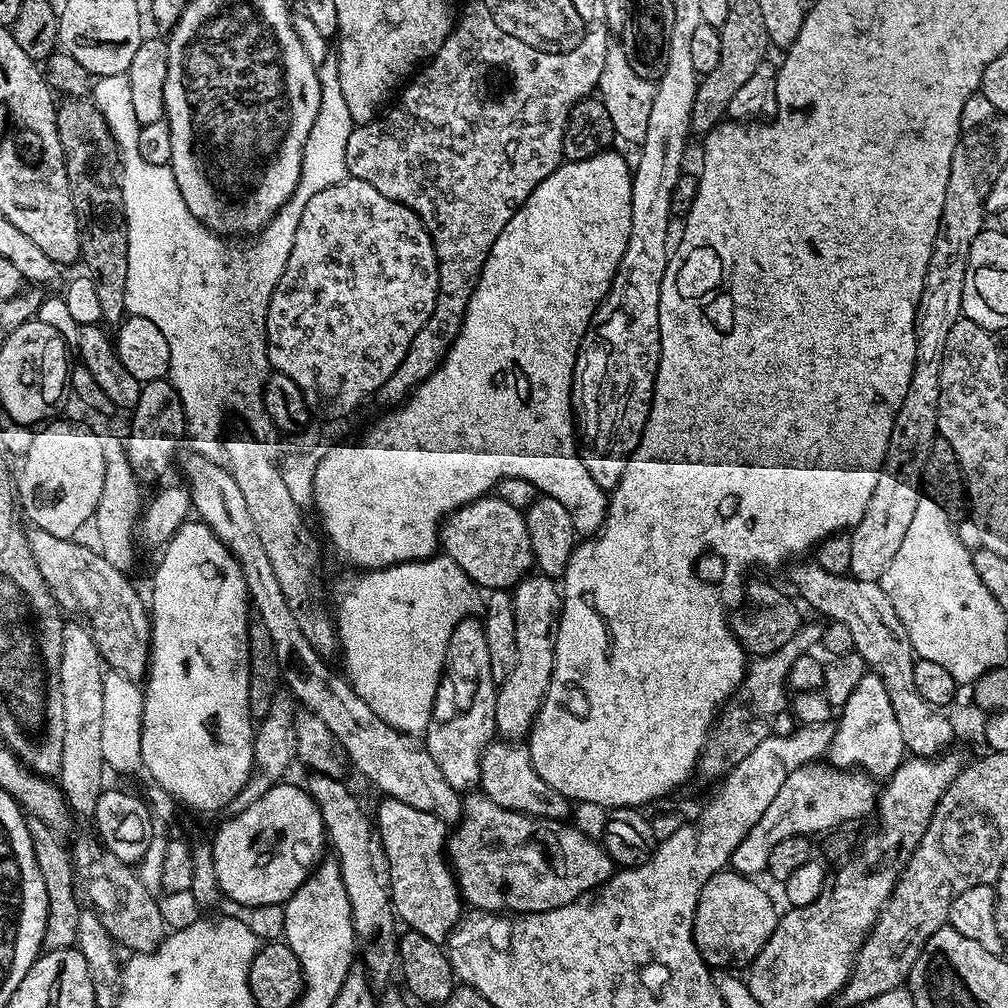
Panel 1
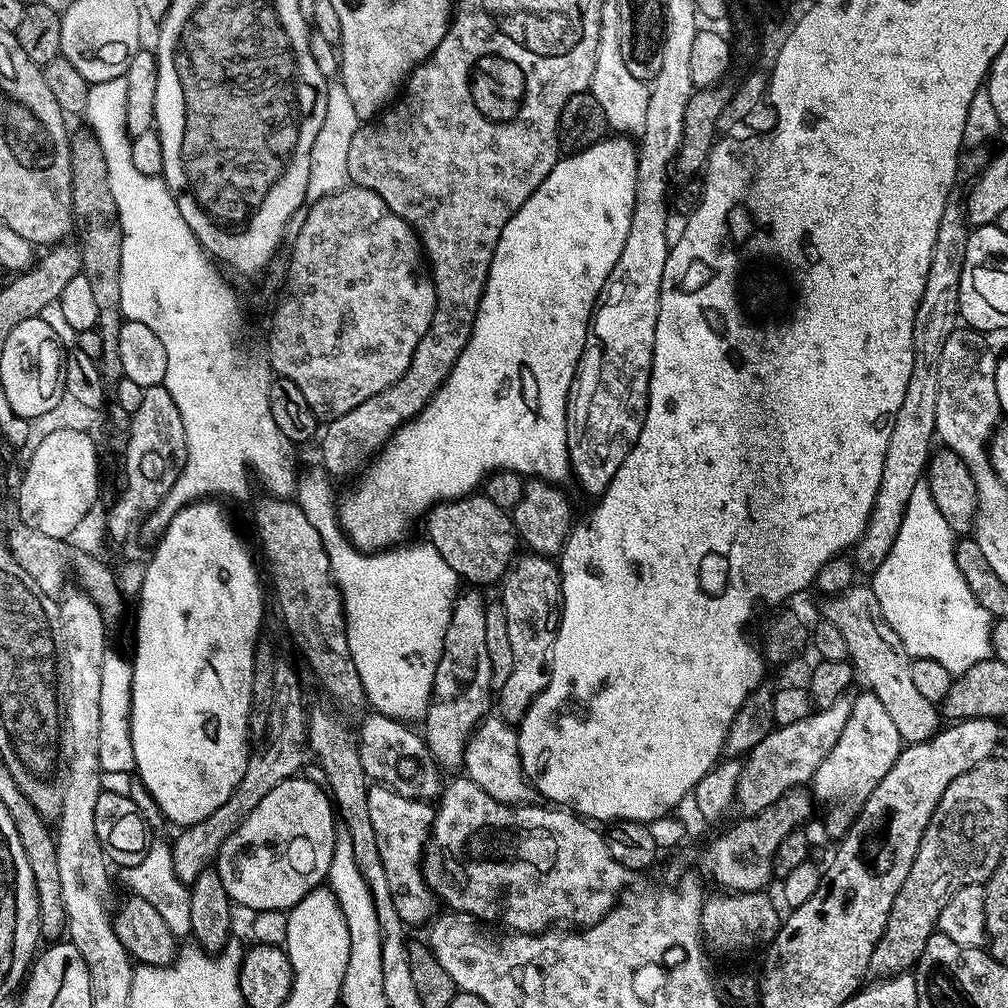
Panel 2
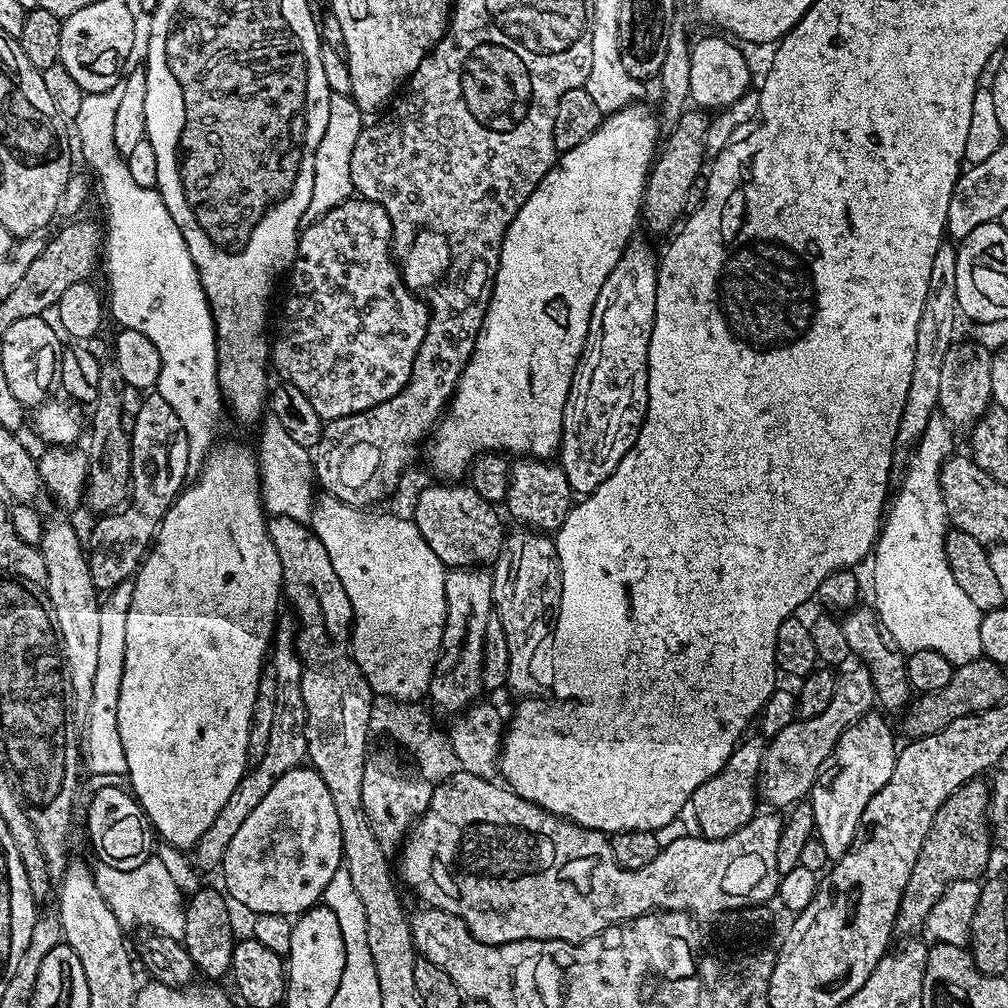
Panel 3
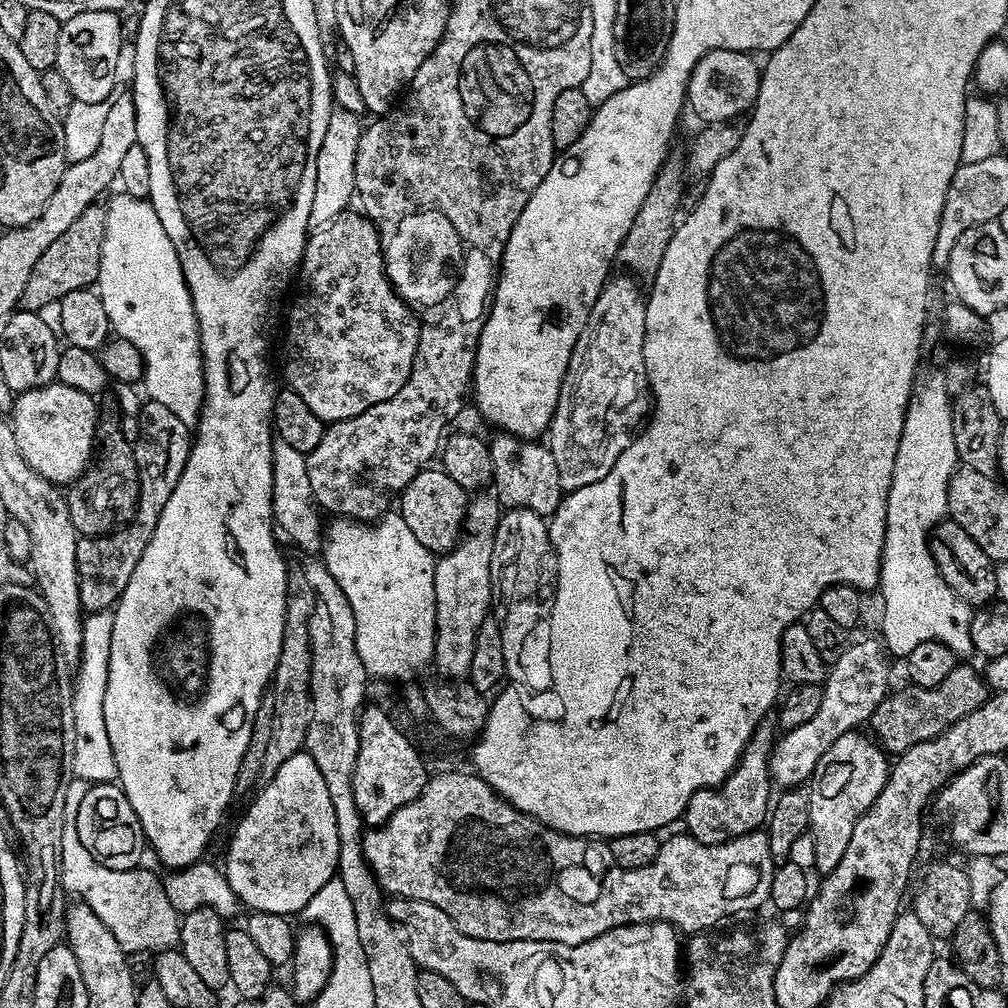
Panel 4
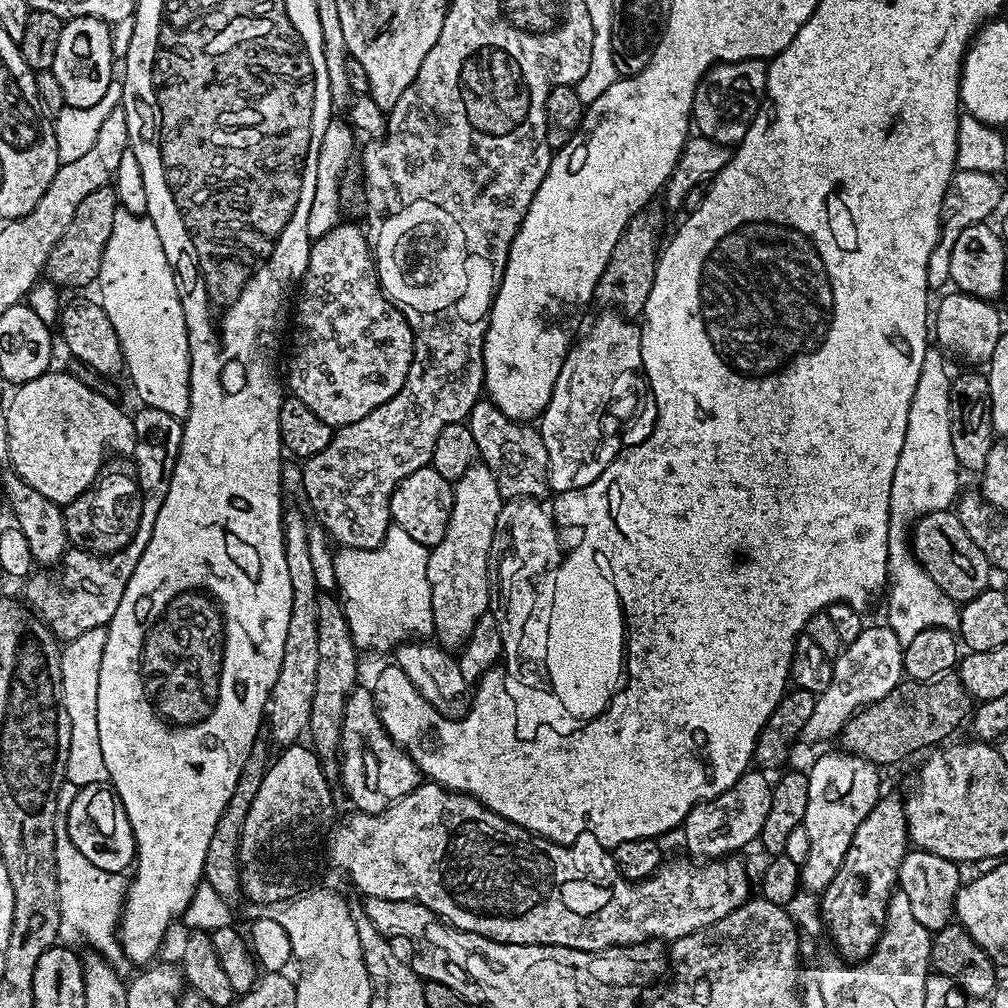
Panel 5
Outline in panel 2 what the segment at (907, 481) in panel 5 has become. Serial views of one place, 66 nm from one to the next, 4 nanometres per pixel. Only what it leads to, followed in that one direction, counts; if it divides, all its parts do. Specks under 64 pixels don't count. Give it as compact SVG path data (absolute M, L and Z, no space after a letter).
M927 483L914 486L898 538L890 546L890 554L871 573L870 587L886 622L902 638L902 646L914 658L934 658L950 670L953 678L970 666L992 656L992 626L994 618L974 598L974 590L966 586L962 570L956 561L956 542L952 528L942 518L942 510L934 506Z

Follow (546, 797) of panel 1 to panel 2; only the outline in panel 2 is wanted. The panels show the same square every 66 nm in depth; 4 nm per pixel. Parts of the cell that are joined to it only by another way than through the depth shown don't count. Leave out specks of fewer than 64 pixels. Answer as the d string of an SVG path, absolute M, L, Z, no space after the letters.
M489 714L477 724L464 747L463 775L503 804L526 804L534 796L531 779L525 776L520 761L516 734L517 729L509 721L498 714Z

